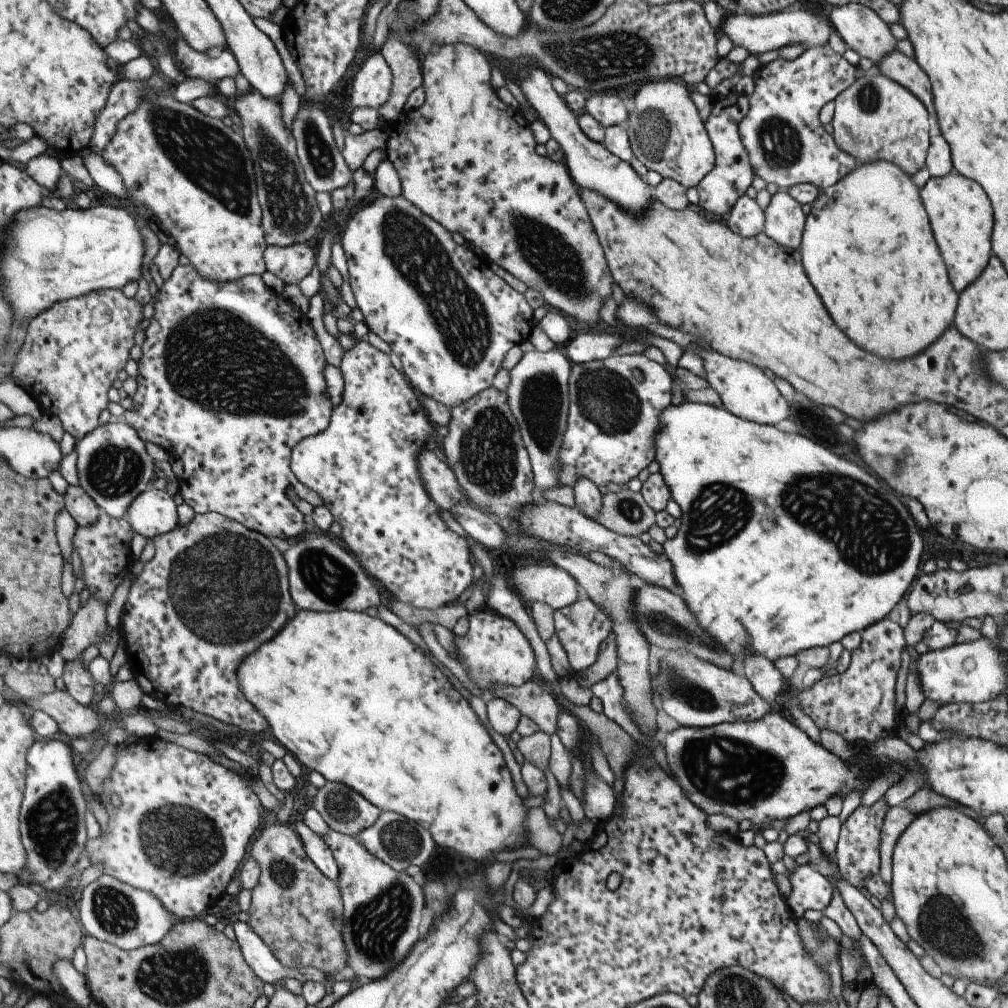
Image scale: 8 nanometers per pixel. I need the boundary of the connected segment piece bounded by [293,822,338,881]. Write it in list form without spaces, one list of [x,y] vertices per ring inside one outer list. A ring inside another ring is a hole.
[[[297,822],[293,830],[299,836],[305,854],[311,863],[327,878],[327,880],[336,881],[338,869],[327,844],[322,842],[316,830],[311,831],[303,822]]]

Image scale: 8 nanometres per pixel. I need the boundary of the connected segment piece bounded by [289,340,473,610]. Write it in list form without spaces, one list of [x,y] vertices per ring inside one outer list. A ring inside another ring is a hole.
[[[365,340],[344,352],[337,368],[343,378],[341,401],[332,406],[325,430],[299,440],[291,448],[289,470],[323,500],[322,506],[331,512],[333,522],[341,526],[345,548],[392,598],[413,608],[433,610],[445,606],[471,586],[473,561],[467,539],[451,532],[441,521],[437,504],[427,496],[417,474],[415,458],[424,450],[427,436],[435,435],[434,425],[426,418],[418,394],[391,366],[388,356]]]

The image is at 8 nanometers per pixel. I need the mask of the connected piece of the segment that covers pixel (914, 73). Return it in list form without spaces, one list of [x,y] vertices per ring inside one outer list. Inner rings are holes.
[[[895,49],[885,58],[881,58],[873,70],[909,90],[926,108],[927,114],[935,113],[929,80],[923,70],[919,69],[914,58],[907,58]]]

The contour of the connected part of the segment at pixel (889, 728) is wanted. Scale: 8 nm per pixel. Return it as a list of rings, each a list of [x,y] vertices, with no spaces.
[[[887,618],[880,619],[877,623],[860,632],[861,643],[850,652],[849,666],[841,673],[823,676],[821,680],[813,683],[809,688],[797,689],[793,696],[802,712],[807,715],[817,729],[827,729],[838,733],[849,744],[855,745],[859,740],[870,744],[874,740],[888,736],[897,737],[897,728],[901,718],[895,711],[895,681],[901,664],[901,651],[906,644],[902,628]]]

